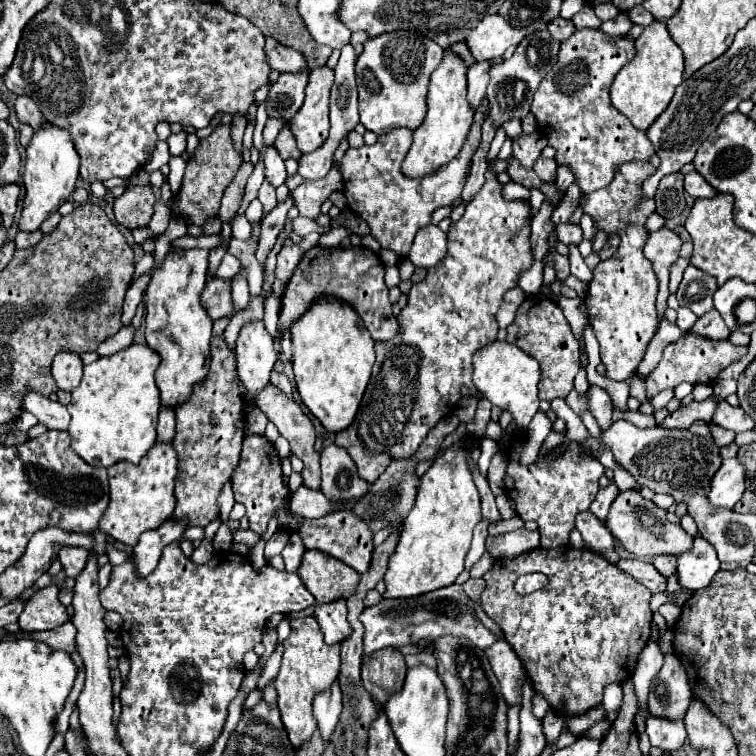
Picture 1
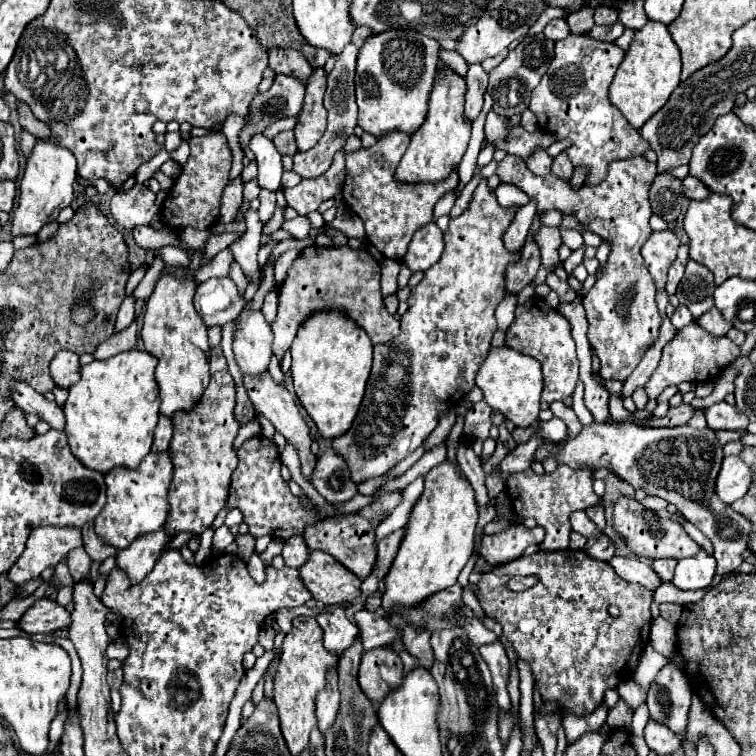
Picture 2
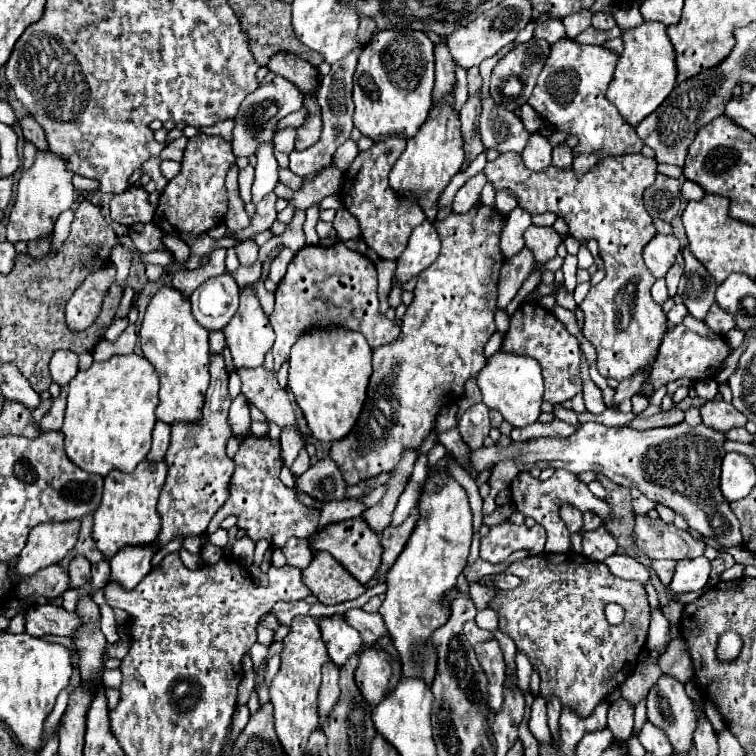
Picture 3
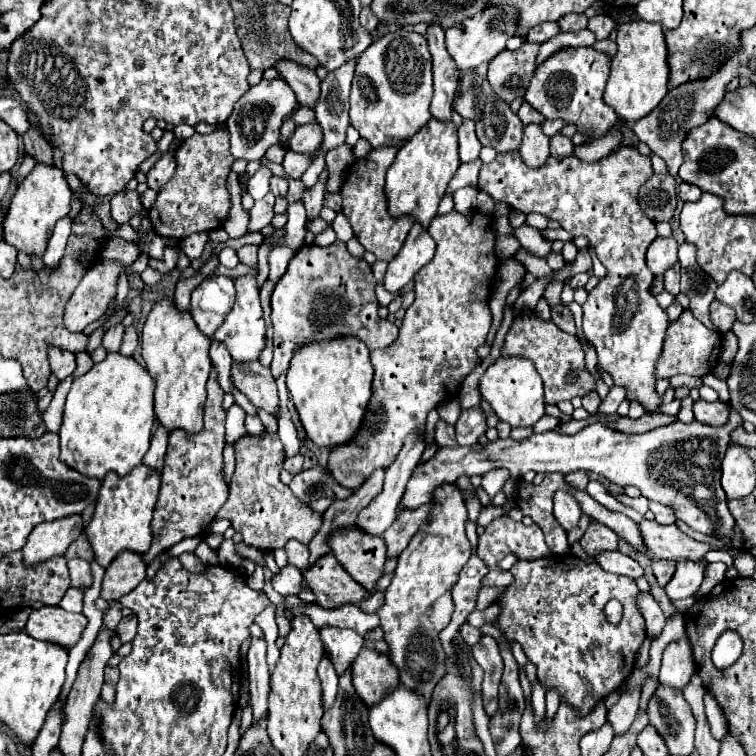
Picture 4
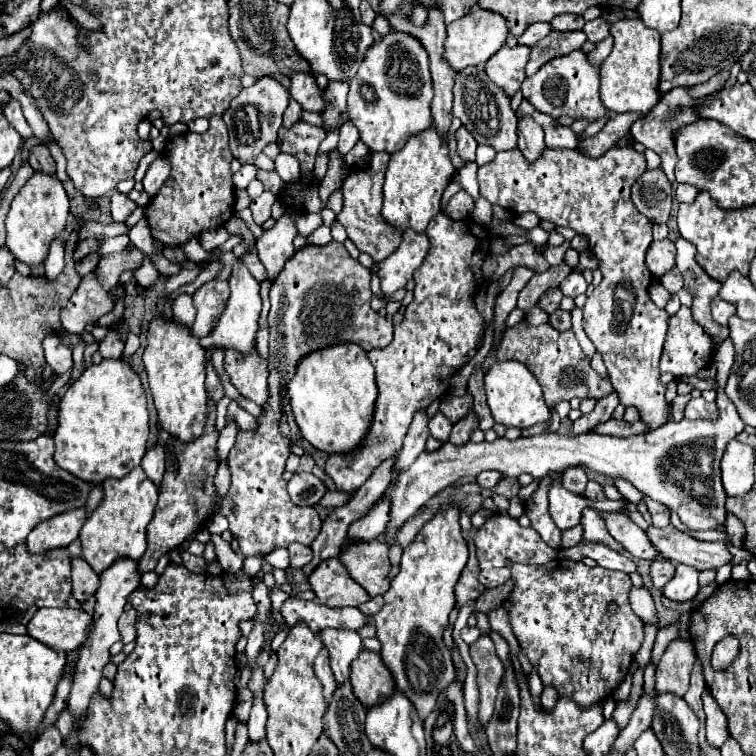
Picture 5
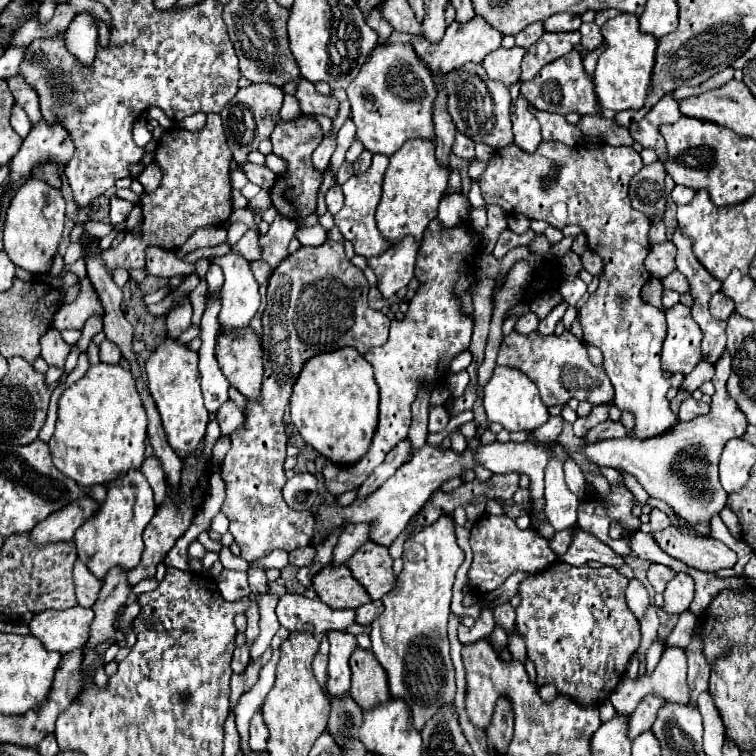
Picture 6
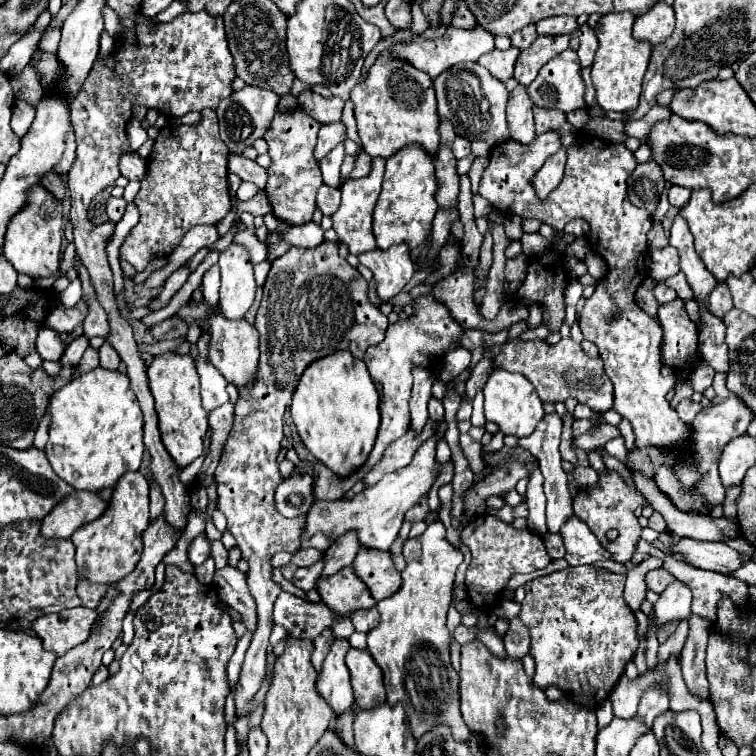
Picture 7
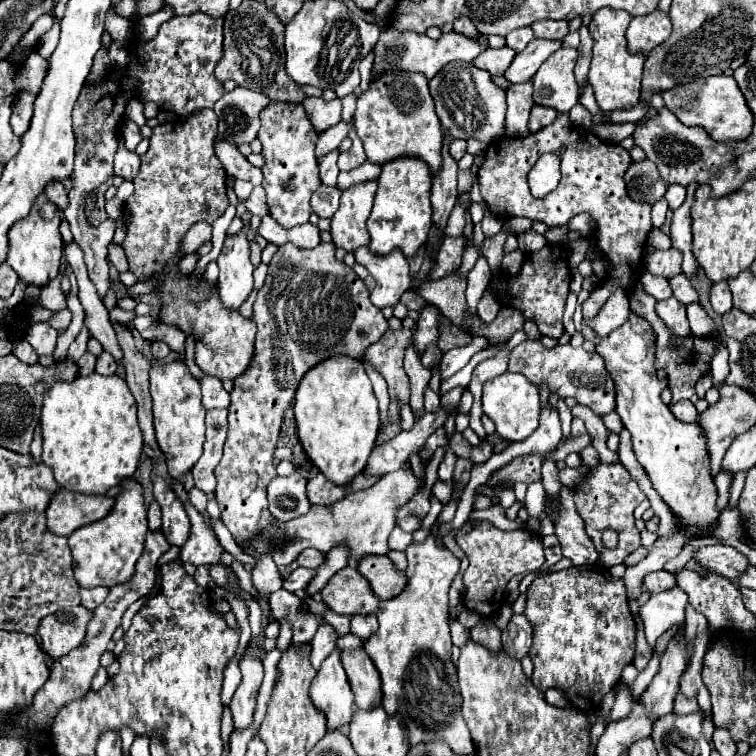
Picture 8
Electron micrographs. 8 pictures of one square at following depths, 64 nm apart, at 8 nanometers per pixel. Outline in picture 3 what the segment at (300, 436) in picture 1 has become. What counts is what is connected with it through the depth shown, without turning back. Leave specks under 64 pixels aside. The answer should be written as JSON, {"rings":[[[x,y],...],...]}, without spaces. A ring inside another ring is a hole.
{"rings":[[[240,368],[238,376],[242,380],[242,392],[250,404],[254,404],[270,422],[280,428],[294,428],[302,432],[290,396],[284,388],[280,388],[276,374],[264,368]],[[302,448],[300,450],[300,454],[298,454],[298,458],[296,458],[296,462],[292,464],[292,474],[296,474],[296,476],[300,476],[302,472],[306,472],[310,468],[310,456],[308,456],[308,452],[306,452],[306,448]]]}

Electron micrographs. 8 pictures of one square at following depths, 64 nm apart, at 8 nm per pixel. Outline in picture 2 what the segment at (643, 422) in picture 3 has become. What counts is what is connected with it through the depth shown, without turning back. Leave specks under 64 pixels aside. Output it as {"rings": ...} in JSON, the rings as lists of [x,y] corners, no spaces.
{"rings":[[[682,402],[678,408],[670,408],[664,418],[650,418],[648,426],[664,426],[664,428],[684,426],[694,416],[694,412],[696,412],[696,408],[692,408],[690,404],[684,404]]]}

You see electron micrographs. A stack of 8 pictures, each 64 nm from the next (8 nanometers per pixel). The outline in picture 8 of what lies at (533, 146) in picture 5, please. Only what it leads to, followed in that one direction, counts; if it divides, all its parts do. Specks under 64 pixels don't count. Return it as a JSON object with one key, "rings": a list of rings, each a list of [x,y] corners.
{"rings":[[[532,82],[528,84],[514,84],[508,92],[508,112],[506,112],[506,134],[524,138],[530,134],[528,118],[534,106],[532,102]]]}

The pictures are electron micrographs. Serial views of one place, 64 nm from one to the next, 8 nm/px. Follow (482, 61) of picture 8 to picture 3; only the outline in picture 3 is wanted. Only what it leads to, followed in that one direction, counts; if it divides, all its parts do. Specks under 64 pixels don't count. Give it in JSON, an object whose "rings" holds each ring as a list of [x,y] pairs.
{"rings":[[[532,38],[530,42],[524,42],[524,44],[518,44],[514,46],[498,64],[496,68],[492,70],[492,78],[490,78],[490,94],[494,98],[496,104],[500,104],[502,108],[506,110],[512,110],[516,112],[518,108],[522,108],[534,86],[536,86],[536,76],[540,76],[546,60],[550,56],[550,44],[546,40],[538,40],[538,38]]]}

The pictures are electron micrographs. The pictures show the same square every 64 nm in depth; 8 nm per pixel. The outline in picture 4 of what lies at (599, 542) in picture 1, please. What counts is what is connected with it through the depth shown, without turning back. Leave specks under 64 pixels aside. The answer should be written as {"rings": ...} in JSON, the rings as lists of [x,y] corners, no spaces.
{"rings":[[[558,492],[554,496],[554,516],[564,530],[572,530],[578,524],[582,512],[580,506],[572,500],[572,496],[568,496],[568,492]]]}

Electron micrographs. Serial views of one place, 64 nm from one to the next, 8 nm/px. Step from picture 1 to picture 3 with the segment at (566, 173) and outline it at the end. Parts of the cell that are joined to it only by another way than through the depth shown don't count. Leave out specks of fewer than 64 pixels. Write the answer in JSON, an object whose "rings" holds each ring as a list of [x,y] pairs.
{"rings":[[[558,144],[552,150],[552,166],[560,168],[560,170],[570,170],[572,168],[572,150],[564,144]]]}

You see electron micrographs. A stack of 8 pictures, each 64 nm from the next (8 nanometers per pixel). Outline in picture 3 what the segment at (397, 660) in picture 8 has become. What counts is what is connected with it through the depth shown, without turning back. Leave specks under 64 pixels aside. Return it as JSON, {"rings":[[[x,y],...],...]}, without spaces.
{"rings":[[[432,472],[426,480],[418,510],[420,518],[416,528],[386,574],[388,590],[378,612],[382,614],[390,638],[400,654],[402,674],[418,676],[432,684],[436,674],[436,650],[430,642],[430,634],[448,622],[450,612],[442,608],[442,600],[446,590],[456,586],[456,578],[468,560],[472,542],[472,510],[466,490],[452,476],[442,478],[440,472]]]}

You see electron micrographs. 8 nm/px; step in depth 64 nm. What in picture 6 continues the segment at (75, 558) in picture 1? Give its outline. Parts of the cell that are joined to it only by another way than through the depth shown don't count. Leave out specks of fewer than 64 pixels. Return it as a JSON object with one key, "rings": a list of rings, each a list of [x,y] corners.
{"rings":[[[76,560],[76,564],[74,564],[74,584],[76,584],[78,604],[84,606],[84,608],[90,608],[96,602],[96,596],[102,588],[102,580],[92,576],[92,572],[86,568],[86,564]]]}

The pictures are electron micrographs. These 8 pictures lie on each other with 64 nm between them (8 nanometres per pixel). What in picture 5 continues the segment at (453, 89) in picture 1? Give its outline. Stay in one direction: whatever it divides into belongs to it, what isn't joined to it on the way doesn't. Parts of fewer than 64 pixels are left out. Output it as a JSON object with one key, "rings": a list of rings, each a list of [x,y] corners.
{"rings":[[[430,126],[412,136],[402,150],[392,154],[390,166],[386,170],[382,206],[384,220],[400,230],[412,228],[416,232],[424,232],[428,222],[440,212],[442,192],[446,190],[454,174],[456,168],[450,160],[450,144],[442,134],[438,134],[436,126]]]}

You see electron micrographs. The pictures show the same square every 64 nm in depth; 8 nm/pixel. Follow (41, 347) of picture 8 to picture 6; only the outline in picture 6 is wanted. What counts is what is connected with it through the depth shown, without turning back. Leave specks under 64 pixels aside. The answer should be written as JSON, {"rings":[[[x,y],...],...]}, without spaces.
{"rings":[[[50,328],[42,338],[40,338],[40,346],[42,346],[42,358],[50,364],[50,366],[58,366],[64,368],[66,358],[70,354],[70,346],[62,340],[60,332]]]}

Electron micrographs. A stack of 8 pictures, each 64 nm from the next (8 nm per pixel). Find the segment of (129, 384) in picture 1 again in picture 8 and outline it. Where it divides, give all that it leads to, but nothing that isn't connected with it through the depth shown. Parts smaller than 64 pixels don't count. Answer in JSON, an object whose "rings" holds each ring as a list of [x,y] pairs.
{"rings":[[[92,372],[72,382],[54,384],[42,406],[42,462],[52,468],[56,482],[72,492],[104,494],[118,486],[138,468],[142,454],[142,432],[136,416],[136,400],[124,378]]]}

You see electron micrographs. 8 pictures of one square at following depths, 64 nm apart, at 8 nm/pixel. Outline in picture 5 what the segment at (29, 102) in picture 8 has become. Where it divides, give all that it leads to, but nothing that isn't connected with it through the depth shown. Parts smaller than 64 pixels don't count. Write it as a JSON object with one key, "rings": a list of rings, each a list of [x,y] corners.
{"rings":[[[12,98],[12,100],[4,102],[4,104],[2,104],[2,112],[4,112],[6,120],[12,124],[12,128],[18,130],[20,136],[24,136],[24,140],[26,140],[28,136],[32,136],[32,130],[30,130],[28,122],[26,122],[26,118],[24,118],[24,114],[22,114],[22,106],[20,106],[18,100]]]}

